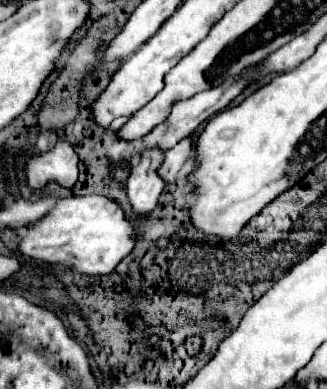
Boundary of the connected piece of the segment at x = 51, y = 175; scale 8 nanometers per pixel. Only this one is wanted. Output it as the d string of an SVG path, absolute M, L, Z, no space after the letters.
M62 139L48 153L34 155L26 163L28 185L34 189L42 189L44 183L56 181L62 187L74 187L78 179L78 155L72 145Z

